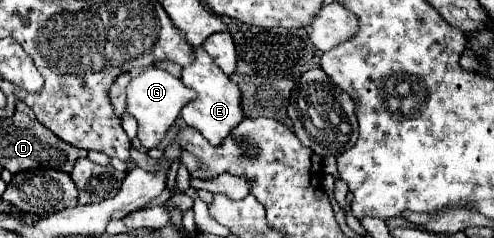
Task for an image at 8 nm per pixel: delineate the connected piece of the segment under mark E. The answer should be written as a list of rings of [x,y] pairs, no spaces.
[[[196,49],[194,63],[182,69],[182,81],[186,87],[192,87],[198,93],[198,99],[182,109],[182,119],[190,127],[196,127],[212,145],[222,143],[222,139],[226,139],[226,135],[230,135],[230,131],[244,119],[240,87],[232,85],[230,77],[210,59],[204,49]]]

